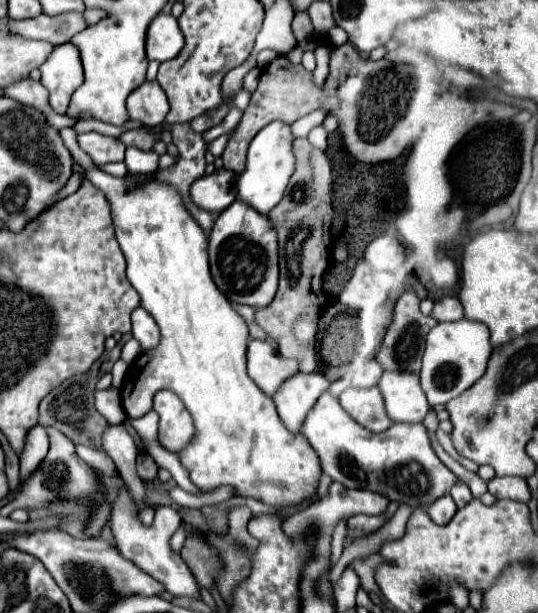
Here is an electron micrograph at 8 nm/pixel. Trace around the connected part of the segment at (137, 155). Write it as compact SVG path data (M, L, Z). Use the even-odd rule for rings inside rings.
M128 148L126 150L126 166L130 174L148 174L158 170L158 154L156 152L142 152L138 148Z

